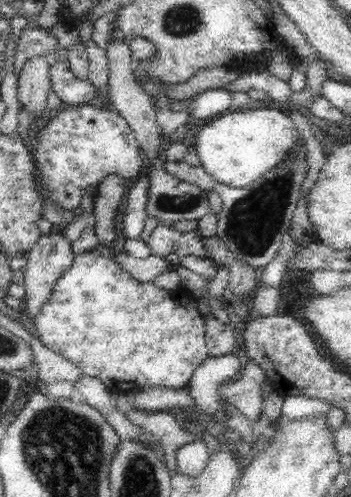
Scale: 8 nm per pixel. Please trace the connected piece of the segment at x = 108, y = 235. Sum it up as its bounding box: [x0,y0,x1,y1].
[95,173,124,256]

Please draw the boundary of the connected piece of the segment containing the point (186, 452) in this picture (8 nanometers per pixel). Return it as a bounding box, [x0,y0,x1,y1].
[177,438,211,479]

